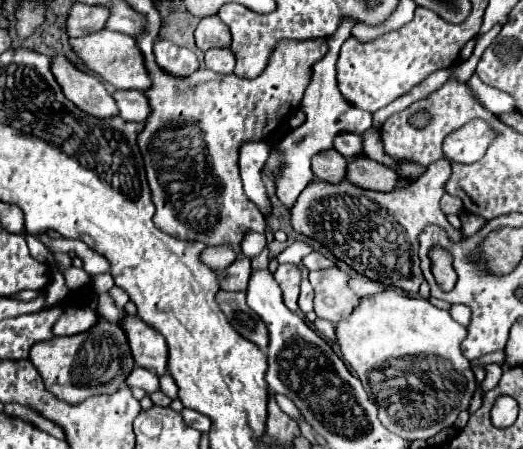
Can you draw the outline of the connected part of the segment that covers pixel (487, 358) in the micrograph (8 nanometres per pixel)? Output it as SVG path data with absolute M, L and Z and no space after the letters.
M495 351L495 353L489 353L489 355L483 355L483 357L471 361L471 367L475 365L487 365L487 363L505 363L505 353L503 351Z

